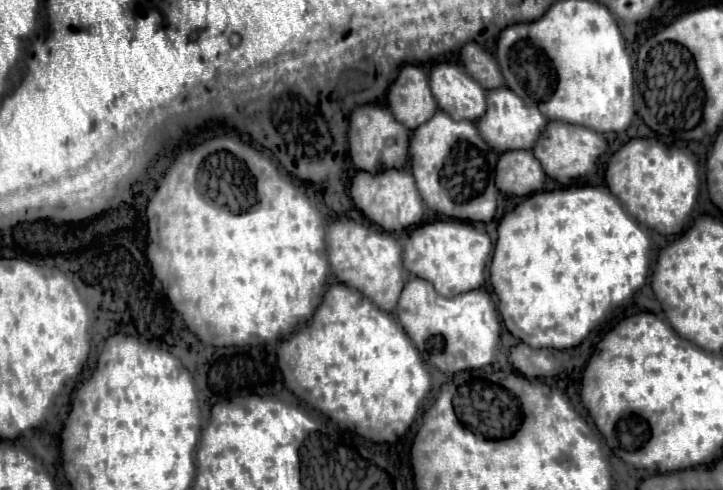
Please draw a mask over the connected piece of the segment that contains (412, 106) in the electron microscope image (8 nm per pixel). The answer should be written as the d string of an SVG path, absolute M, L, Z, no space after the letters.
M416 64L402 66L398 78L388 88L388 106L398 122L414 130L438 110L436 100L428 88L426 72Z

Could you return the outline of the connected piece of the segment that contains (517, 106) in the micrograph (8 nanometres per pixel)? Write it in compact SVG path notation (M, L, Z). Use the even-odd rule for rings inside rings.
M510 88L488 90L486 98L488 98L488 110L484 112L484 118L476 120L476 126L478 126L484 142L488 142L488 146L492 146L498 152L532 148L534 142L538 140L540 132L548 124L548 120L540 114L540 110L536 110L534 106L532 108L526 106L522 102L522 98L518 98Z

